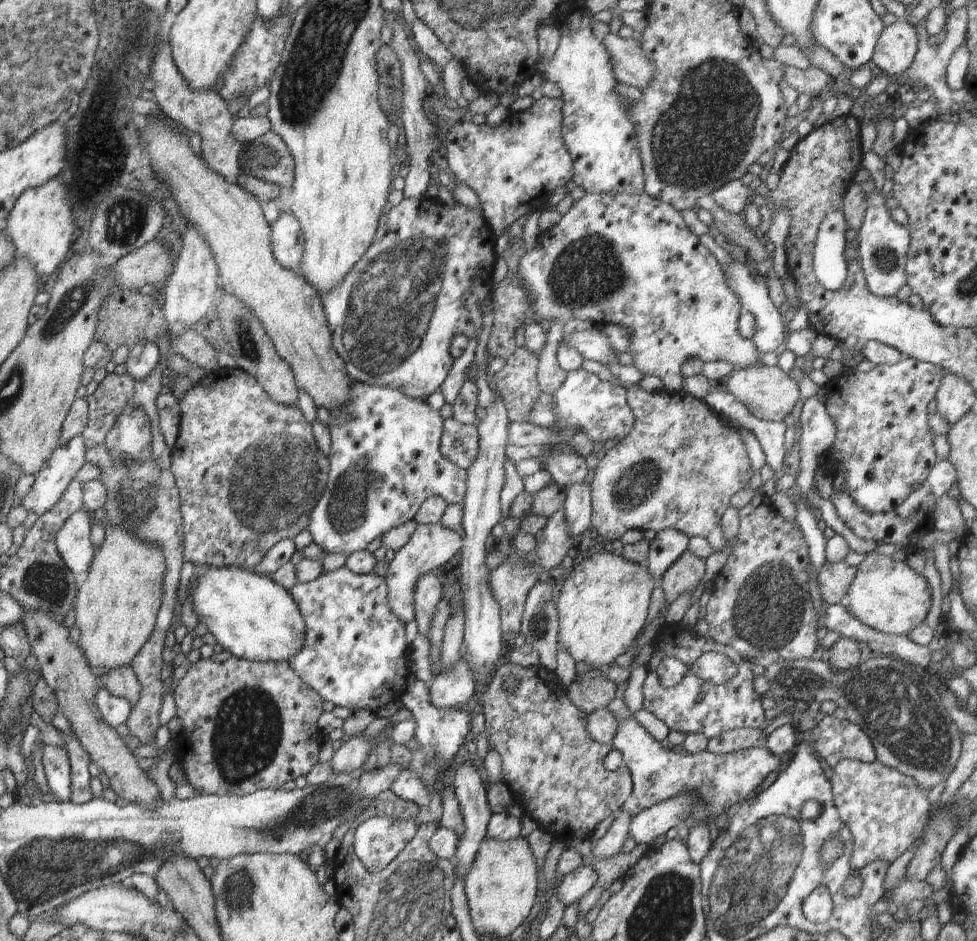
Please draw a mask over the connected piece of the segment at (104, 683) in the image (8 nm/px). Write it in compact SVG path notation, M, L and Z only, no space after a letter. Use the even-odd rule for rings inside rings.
M131 666L111 668L98 676L98 681L100 688L106 689L111 695L126 699L132 706L140 698L141 686Z

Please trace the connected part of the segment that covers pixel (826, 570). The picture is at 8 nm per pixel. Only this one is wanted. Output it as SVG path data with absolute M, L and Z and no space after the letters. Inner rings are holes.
M827 561L817 576L823 601L828 605L845 601L855 572L856 567L850 566L846 561L840 563Z

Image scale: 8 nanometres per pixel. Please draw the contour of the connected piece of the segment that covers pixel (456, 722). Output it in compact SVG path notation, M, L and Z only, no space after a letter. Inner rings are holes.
M413 674L408 677L402 701L409 702L410 707L416 712L418 730L415 738L422 746L420 750L412 751L413 758L408 769L418 776L424 786L433 786L437 782L436 775L439 772L438 767L433 767L433 759L437 756L437 753L448 755L450 759L464 753L466 736L471 731L471 718L469 717L468 708L443 709L435 707L429 697L428 684L419 681Z

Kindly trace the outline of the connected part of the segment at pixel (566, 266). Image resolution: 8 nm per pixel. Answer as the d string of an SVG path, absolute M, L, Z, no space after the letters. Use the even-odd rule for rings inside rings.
M586 193L582 199L574 202L567 214L561 216L560 222L556 226L538 235L534 248L522 256L516 274L522 282L522 286L530 294L534 320L538 320L546 325L550 321L560 321L562 324L565 324L577 318L580 320L590 320L596 327L601 325L623 326L626 330L629 330L629 337L631 338L629 354L633 356L634 367L644 376L657 376L663 382L666 391L680 392L683 390L682 381L684 379L681 366L688 358L700 358L705 363L724 361L731 364L736 370L763 365L759 357L760 352L753 343L753 340L747 339L739 333L738 321L743 307L740 299L728 286L724 273L715 256L710 253L707 247L700 243L698 237L688 229L681 212L678 212L673 206L646 194L613 195L610 193Z

